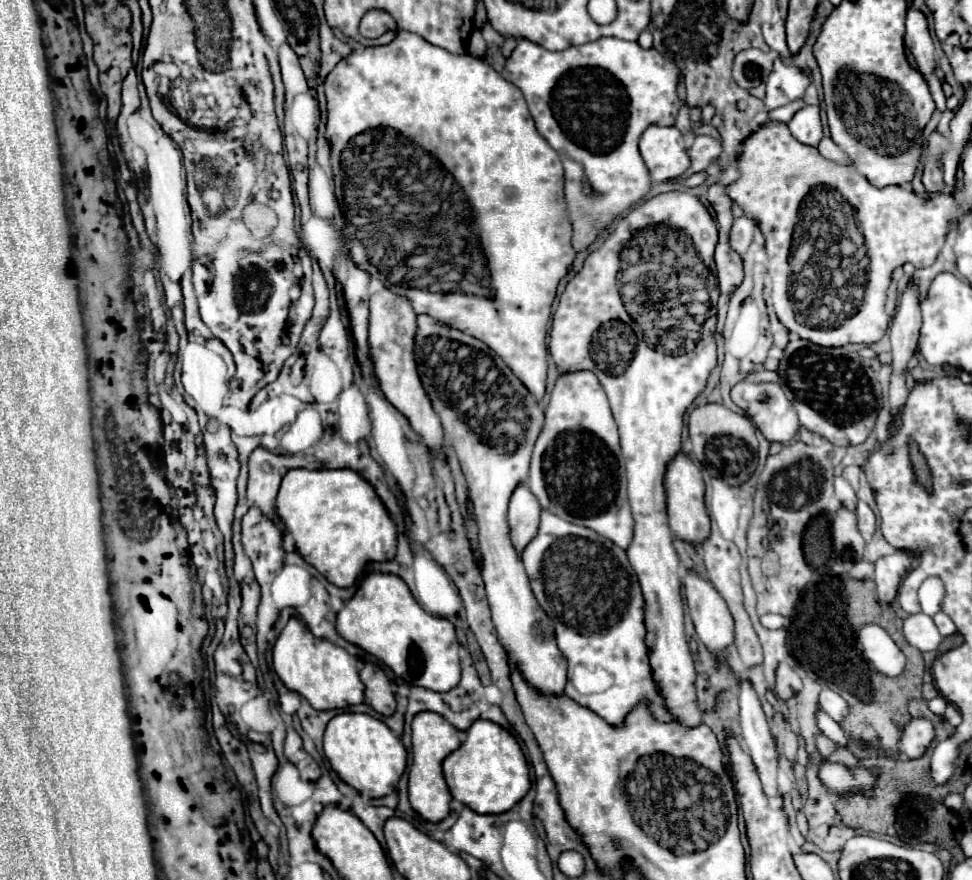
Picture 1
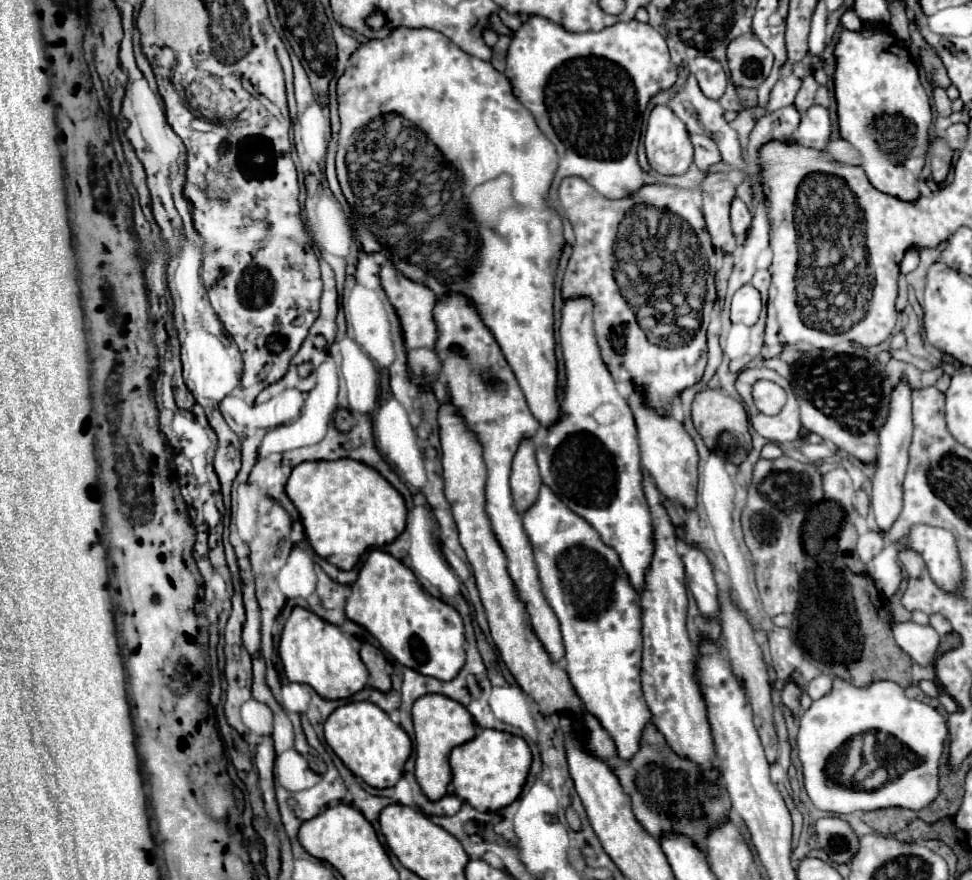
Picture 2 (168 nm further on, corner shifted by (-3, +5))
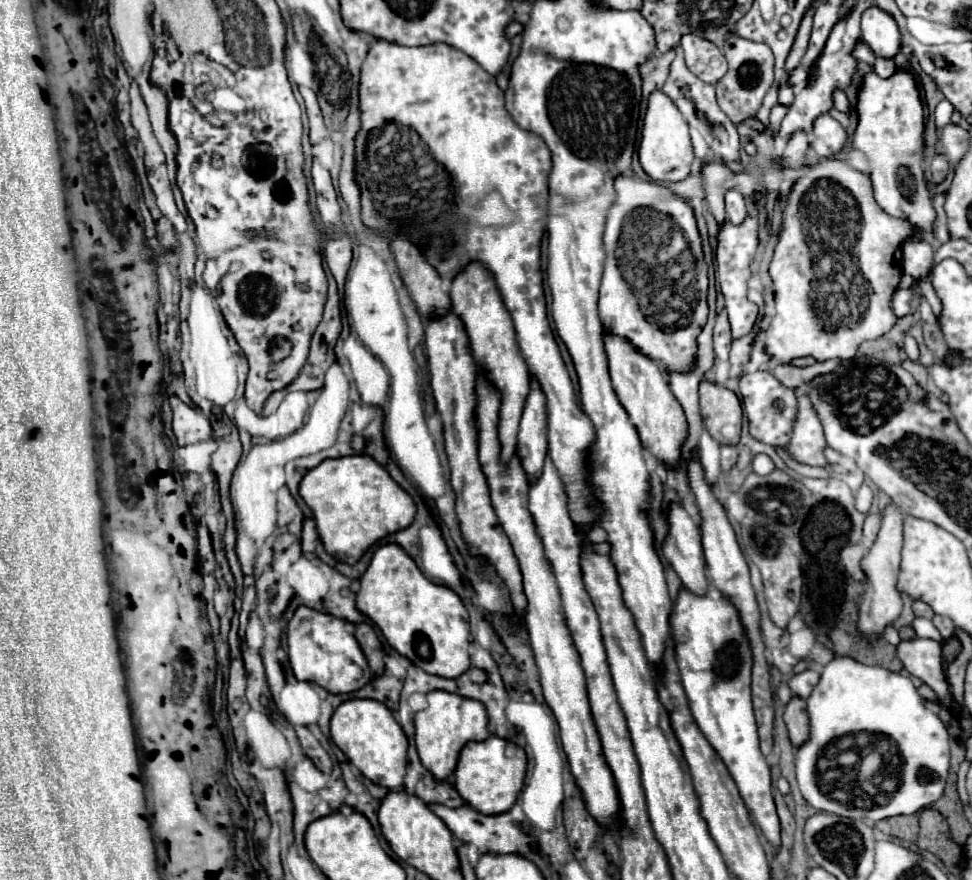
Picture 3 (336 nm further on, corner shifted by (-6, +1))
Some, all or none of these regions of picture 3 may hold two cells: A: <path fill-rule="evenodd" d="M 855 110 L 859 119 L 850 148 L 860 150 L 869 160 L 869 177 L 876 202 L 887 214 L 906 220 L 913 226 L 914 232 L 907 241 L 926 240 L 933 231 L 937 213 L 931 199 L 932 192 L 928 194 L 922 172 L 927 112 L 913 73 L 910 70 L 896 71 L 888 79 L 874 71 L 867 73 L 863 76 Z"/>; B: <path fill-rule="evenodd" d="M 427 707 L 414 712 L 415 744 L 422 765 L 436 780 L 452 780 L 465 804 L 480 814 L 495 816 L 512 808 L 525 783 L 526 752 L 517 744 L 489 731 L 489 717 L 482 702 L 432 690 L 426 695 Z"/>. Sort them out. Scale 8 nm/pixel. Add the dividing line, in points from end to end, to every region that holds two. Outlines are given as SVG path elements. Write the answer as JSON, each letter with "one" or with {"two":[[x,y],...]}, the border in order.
{"A":"one","B":{"two":[[491,734],[481,740],[468,741],[461,748],[451,777]]}}

